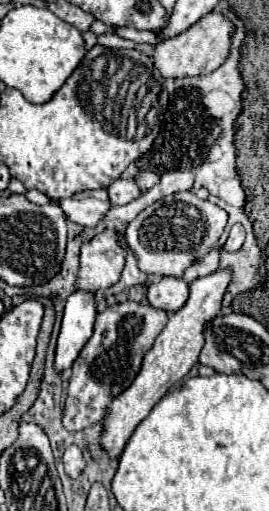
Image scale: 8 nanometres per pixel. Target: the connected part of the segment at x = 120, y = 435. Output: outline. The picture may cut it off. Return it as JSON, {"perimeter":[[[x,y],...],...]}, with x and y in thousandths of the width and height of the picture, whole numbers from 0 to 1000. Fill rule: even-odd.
{"perimeter":[[[807,526],[792,538],[740,542],[703,558],[703,585],[695,593],[628,620],[628,632],[576,663],[576,675],[539,691],[524,730],[502,738],[494,753],[450,769],[450,777],[420,781],[405,793],[405,808],[383,820],[390,847],[375,855],[375,871],[413,894],[442,894],[465,867],[480,863],[502,836],[554,812],[569,793],[665,746],[680,742],[703,722],[732,710],[740,691],[762,675],[762,636],[784,632],[822,613],[822,589],[859,554],[859,526]]]}

